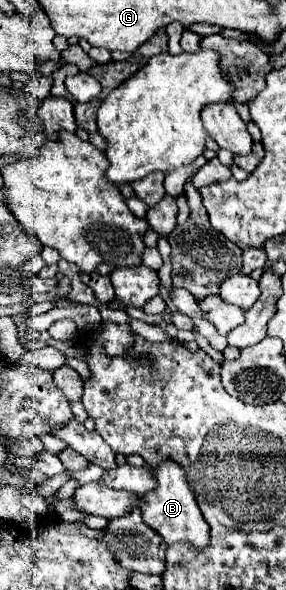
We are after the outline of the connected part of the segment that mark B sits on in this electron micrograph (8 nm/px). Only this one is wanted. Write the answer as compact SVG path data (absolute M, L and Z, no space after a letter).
M164 461L160 463L160 469L154 471L154 477L158 481L158 487L152 493L144 495L144 503L140 507L144 523L150 525L156 533L160 533L168 545L184 541L190 545L192 551L200 553L204 547L208 547L210 525L206 523L206 519L202 517L196 505L194 493L190 491L190 485L186 481L186 473L174 461Z

